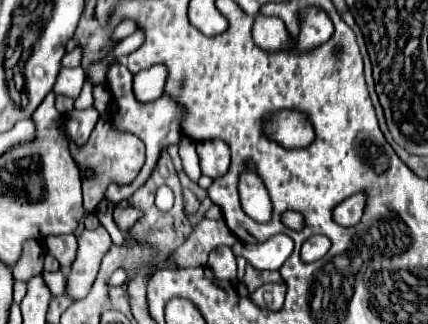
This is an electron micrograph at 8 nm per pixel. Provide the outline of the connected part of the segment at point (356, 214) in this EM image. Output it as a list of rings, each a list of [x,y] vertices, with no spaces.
[[[363,193],[351,195],[347,201],[343,201],[335,207],[333,219],[335,219],[335,223],[339,223],[343,227],[353,227],[359,223],[363,207],[365,207],[365,195]]]

